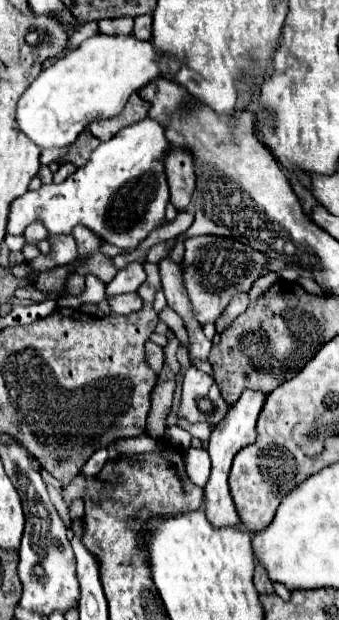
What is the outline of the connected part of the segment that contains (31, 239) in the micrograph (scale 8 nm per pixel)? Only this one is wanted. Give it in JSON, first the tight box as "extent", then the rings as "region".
{"extent":[24,224,48,246],"region":[[[32,224],[32,226],[28,226],[28,230],[24,232],[24,238],[26,238],[26,244],[36,246],[40,240],[46,240],[46,238],[48,238],[48,232],[44,230],[42,224]]]}

